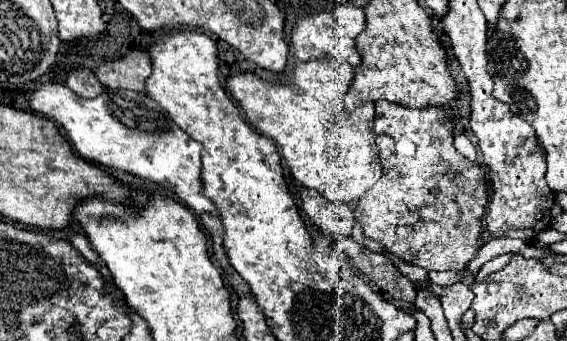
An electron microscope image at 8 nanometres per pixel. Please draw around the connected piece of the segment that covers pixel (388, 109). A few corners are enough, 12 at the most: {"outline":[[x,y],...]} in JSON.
{"outline":[[377,102],[363,236],[461,272],[487,180],[445,110]]}

